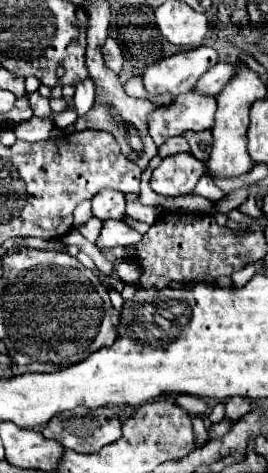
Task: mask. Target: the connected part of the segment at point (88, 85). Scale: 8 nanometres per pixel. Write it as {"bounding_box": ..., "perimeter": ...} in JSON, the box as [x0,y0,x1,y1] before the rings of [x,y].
{"bounding_box":[74,78,94,116],"perimeter":[[[86,78],[84,82],[76,84],[76,94],[74,94],[74,112],[78,116],[84,116],[90,106],[94,102],[94,84],[90,78]]]}

